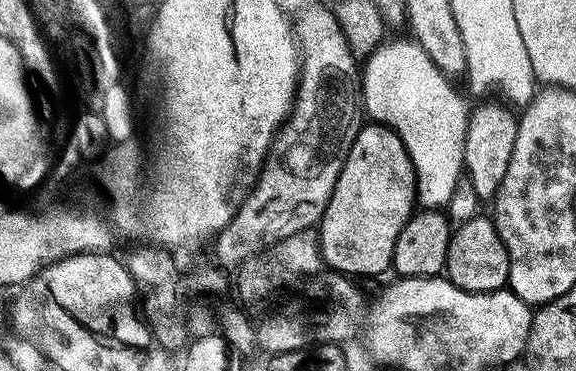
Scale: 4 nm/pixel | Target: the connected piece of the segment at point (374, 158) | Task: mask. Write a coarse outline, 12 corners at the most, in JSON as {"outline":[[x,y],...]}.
{"outline":[[364,127],[321,225],[323,263],[391,272],[417,211],[409,150]]}

